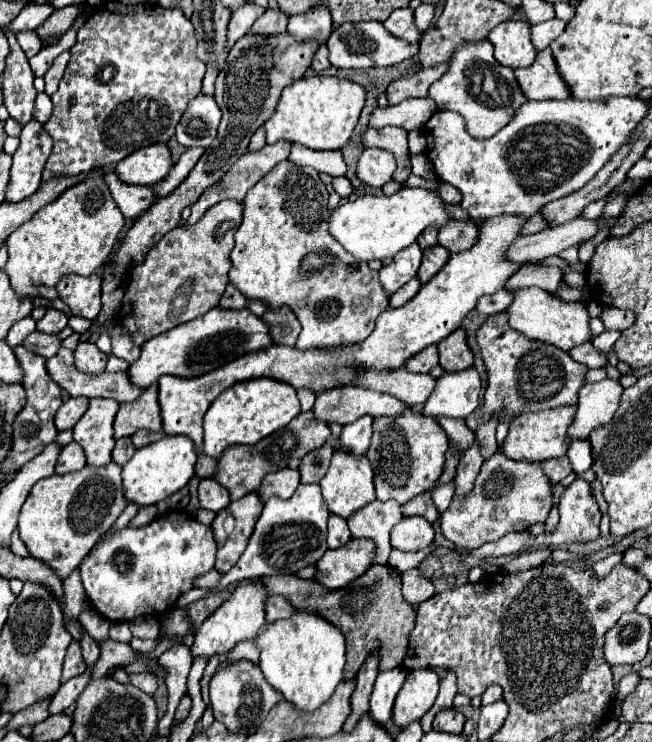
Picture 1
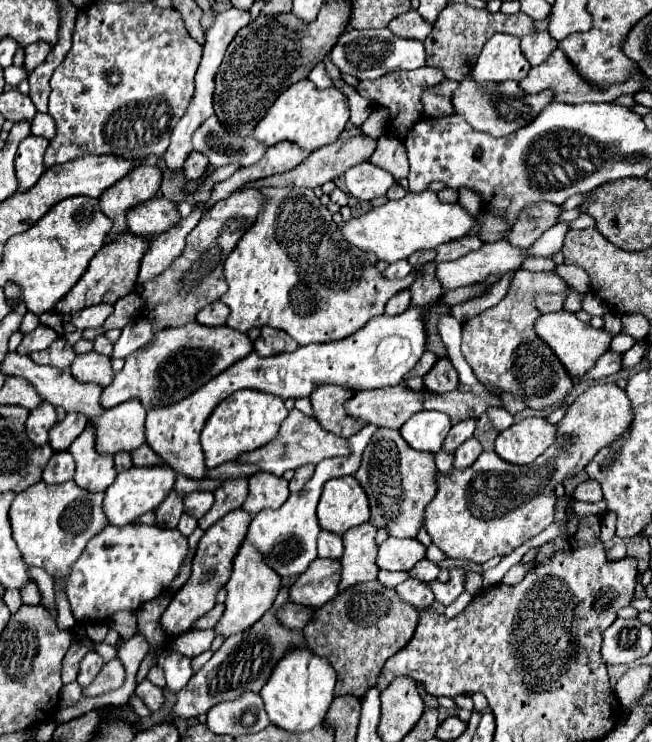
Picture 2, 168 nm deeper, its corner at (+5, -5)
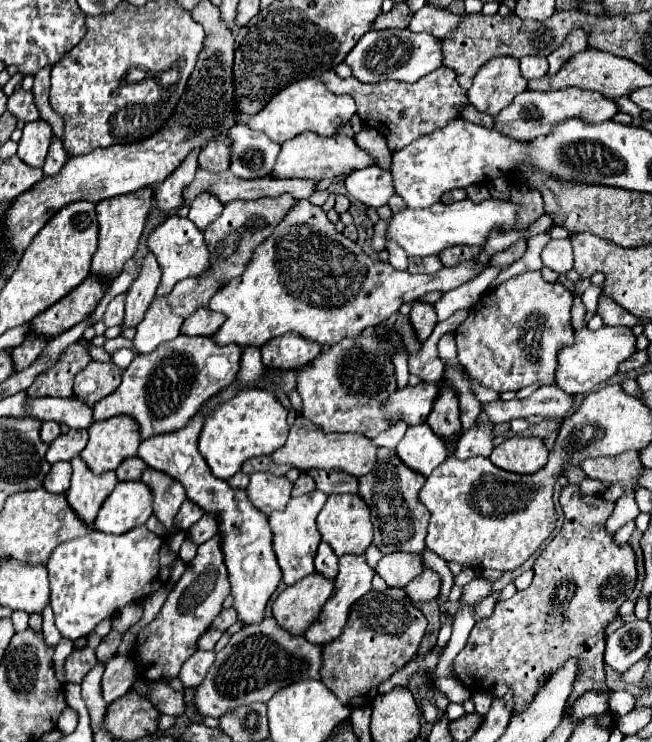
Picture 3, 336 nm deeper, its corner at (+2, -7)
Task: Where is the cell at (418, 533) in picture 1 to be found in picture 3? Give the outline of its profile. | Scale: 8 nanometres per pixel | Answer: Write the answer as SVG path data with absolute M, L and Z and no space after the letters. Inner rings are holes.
M391 552L385 554L377 566L375 572L395 588L403 588L407 582L417 578L423 572L423 560L419 554L411 552Z

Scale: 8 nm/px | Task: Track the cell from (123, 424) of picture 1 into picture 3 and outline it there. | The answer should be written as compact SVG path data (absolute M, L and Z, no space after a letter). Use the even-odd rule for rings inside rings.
M113 416L89 426L89 442L83 460L95 472L115 470L125 458L137 456L141 442L139 424L131 416Z

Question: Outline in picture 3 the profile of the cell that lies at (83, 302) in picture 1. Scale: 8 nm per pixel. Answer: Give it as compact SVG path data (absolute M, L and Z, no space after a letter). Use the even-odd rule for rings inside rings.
M119 294L109 302L105 316L103 316L105 326L121 326L123 324L123 306L125 306L125 294Z

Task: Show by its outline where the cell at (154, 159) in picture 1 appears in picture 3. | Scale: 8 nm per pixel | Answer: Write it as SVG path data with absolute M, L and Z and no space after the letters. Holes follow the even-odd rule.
M141 188L137 192L129 192L123 196L113 196L97 204L97 220L99 220L99 248L93 256L91 274L103 276L113 280L121 270L123 264L135 254L137 242L145 228L147 214L153 206L153 188Z

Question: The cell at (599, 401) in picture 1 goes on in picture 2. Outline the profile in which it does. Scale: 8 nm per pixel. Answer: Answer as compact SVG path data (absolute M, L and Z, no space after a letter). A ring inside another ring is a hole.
M608 382L608 384L596 384L590 386L586 392L582 392L568 408L564 418L558 422L556 440L554 444L532 464L528 466L514 466L504 460L496 452L482 452L480 458L468 466L468 470L456 470L450 472L436 472L436 496L426 508L426 532L432 538L432 544L436 544L448 558L454 560L468 560L482 564L494 556L508 556L512 550L516 550L524 540L540 534L544 528L548 528L554 522L554 488L564 482L570 476L576 476L586 468L586 464L596 456L596 452L604 446L610 446L616 438L620 438L624 432L628 432L632 424L634 412L630 406L630 400L626 392Z

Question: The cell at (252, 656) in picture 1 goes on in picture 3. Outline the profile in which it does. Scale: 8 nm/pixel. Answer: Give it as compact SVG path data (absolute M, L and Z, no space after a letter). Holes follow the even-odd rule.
M269 616L259 624L243 626L237 634L231 636L229 644L217 652L217 658L205 680L195 690L197 712L201 716L219 718L237 706L267 702L279 688L291 682L319 678L319 666L321 646L307 642L303 634L287 632L273 616Z

